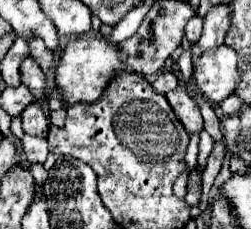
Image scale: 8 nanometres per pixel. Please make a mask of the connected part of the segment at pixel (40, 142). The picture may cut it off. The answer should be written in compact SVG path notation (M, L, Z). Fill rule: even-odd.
M23 136L21 140L23 144L23 152L25 152L25 158L33 164L33 162L39 162L43 164L47 160L47 140L45 138L35 138L35 136Z

